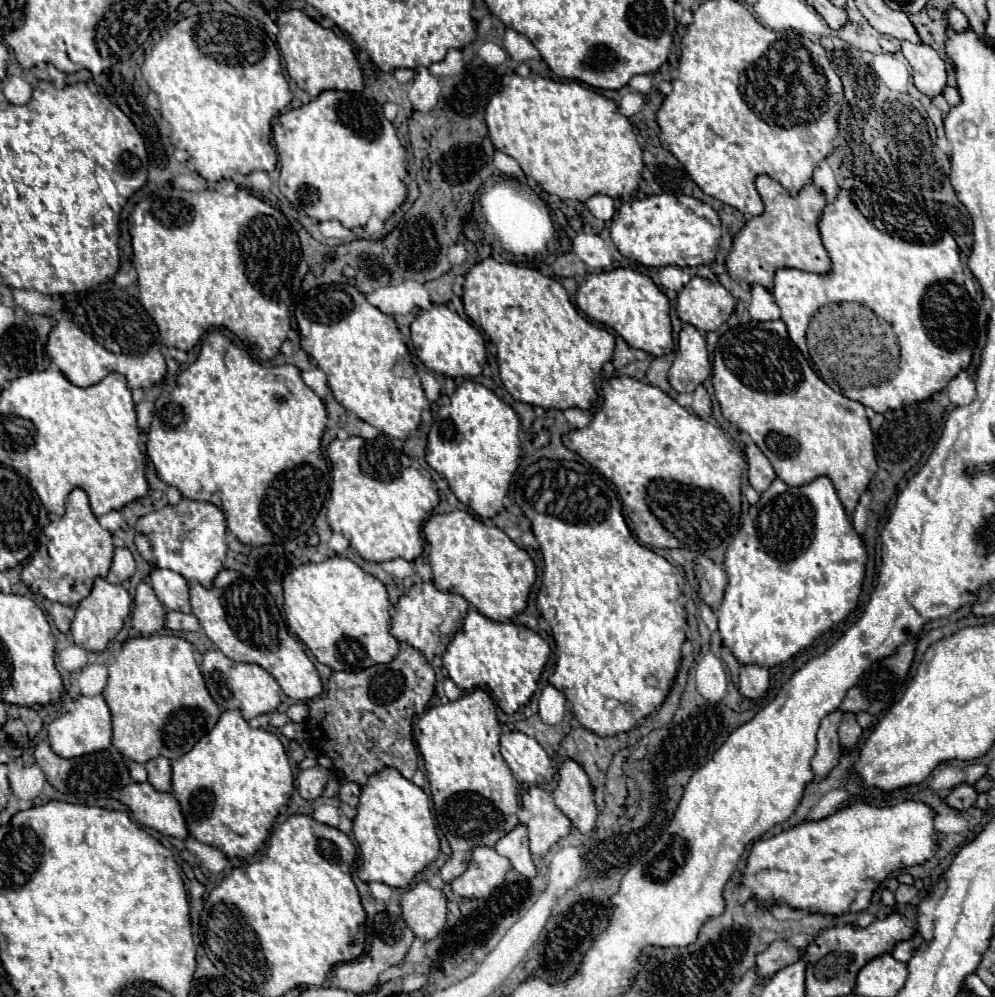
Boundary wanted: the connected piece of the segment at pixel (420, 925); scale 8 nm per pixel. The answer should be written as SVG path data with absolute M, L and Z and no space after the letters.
M418 883L400 899L402 917L418 939L432 941L446 925L446 897L428 883Z

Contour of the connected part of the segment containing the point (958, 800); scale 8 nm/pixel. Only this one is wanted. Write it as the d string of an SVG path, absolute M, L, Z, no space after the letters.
M962 783L962 785L958 785L958 787L954 787L950 791L950 795L948 795L946 801L948 801L950 807L960 809L960 811L966 811L968 807L972 807L976 803L976 799L978 799L976 787L970 785L970 783Z

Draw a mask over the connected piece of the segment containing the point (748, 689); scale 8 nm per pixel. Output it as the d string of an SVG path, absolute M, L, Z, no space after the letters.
M758 665L740 667L740 693L746 699L762 699L768 689L768 669Z

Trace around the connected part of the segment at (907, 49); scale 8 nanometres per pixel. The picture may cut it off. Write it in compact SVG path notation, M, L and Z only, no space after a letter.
M902 41L902 53L914 69L914 85L928 97L942 95L946 87L946 65L930 45Z

